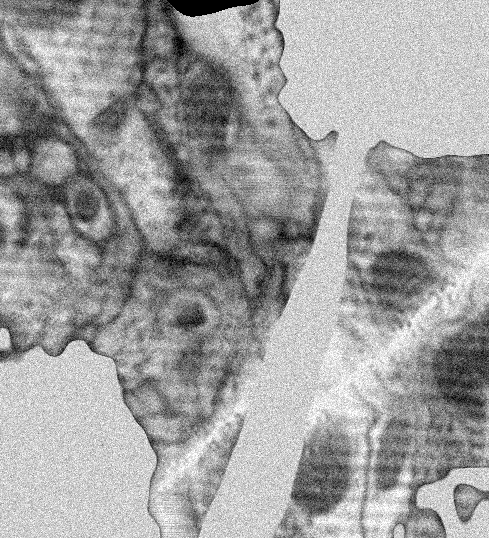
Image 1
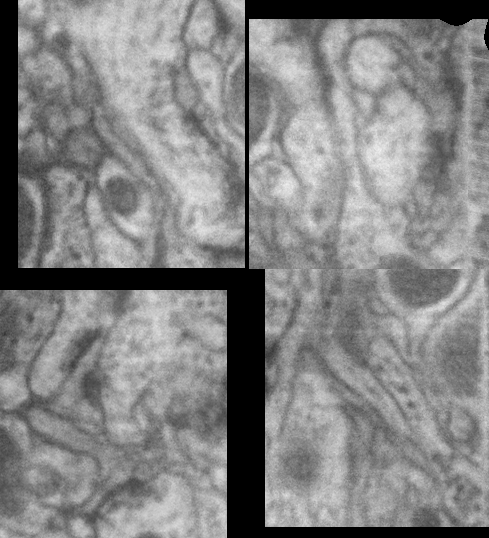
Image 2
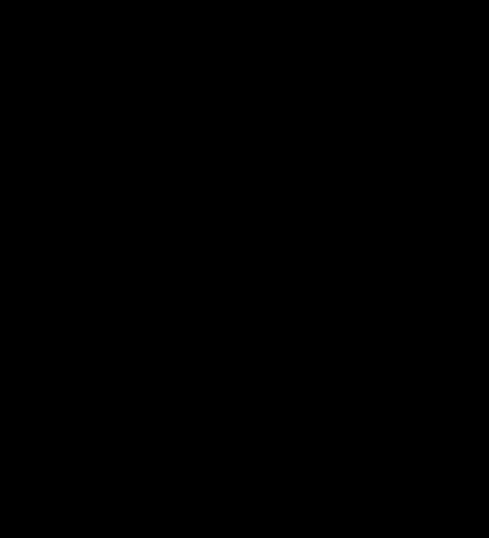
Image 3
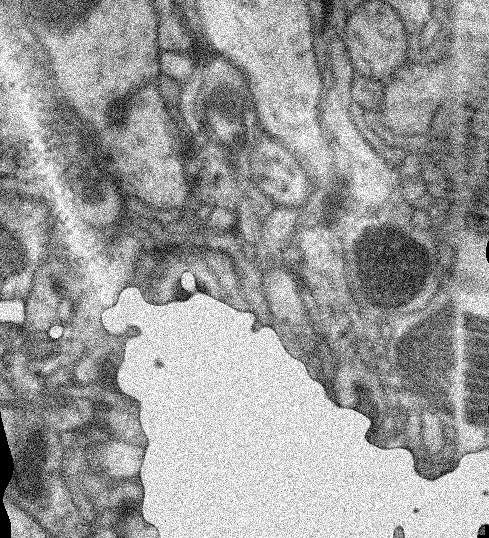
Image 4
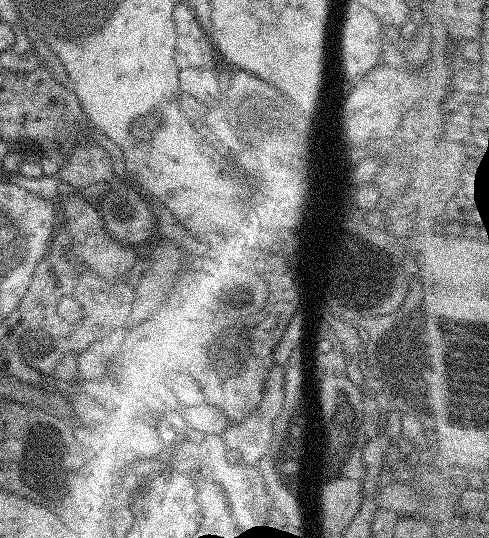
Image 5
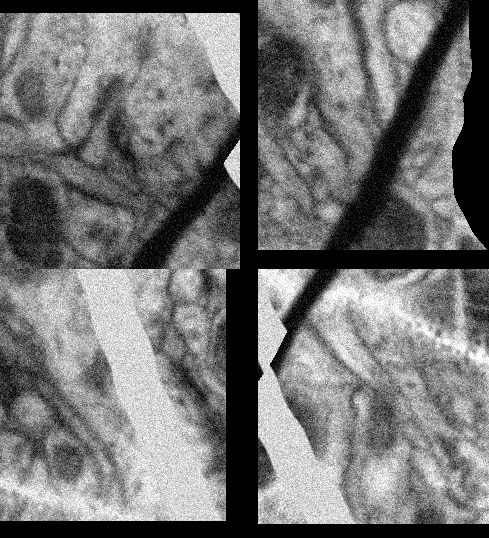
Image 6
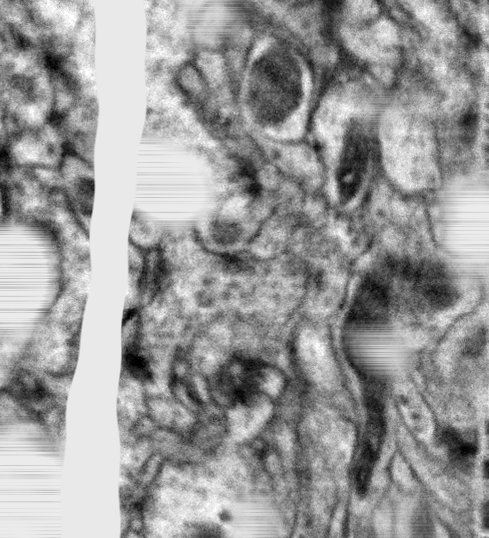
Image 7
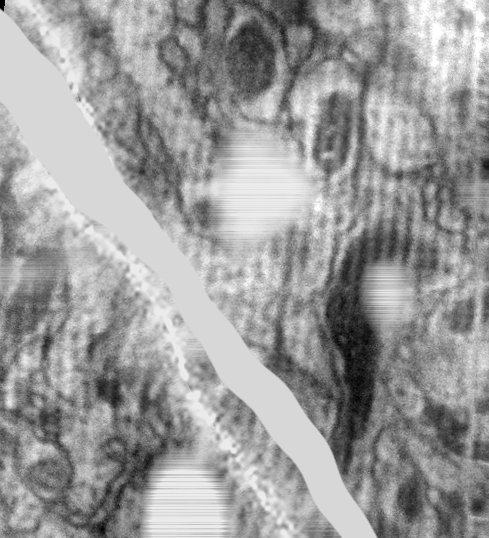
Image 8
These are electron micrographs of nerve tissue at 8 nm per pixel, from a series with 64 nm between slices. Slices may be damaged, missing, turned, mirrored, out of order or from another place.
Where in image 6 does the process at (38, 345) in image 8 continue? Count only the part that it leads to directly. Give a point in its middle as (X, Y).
(6, 139)

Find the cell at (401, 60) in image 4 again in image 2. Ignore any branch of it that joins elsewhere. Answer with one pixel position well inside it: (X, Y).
(371, 65)

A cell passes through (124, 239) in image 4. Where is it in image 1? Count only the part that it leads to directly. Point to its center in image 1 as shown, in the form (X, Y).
(129, 243)

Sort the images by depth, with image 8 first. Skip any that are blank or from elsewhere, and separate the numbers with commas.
8, 7, 2, 6, 1, 5, 4

